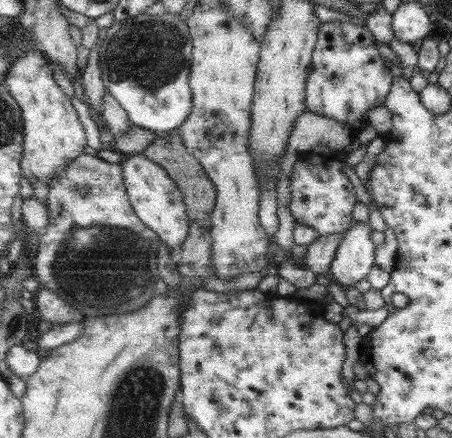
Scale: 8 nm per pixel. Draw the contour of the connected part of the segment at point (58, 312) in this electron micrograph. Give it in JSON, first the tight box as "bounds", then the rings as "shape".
{"bounds":[32,287,86,324],"shape":[[[44,287],[38,289],[32,297],[41,319],[52,324],[79,322],[86,318],[81,310],[75,308],[51,289]]]}

